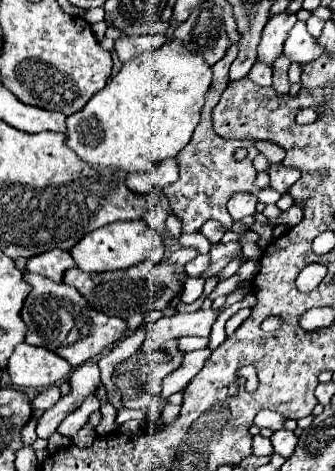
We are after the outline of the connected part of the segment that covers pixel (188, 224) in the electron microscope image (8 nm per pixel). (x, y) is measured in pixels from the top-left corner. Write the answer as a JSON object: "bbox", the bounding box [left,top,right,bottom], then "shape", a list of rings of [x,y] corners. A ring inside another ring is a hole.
{"bbox":[163,44,281,232],"shape":[[[231,44],[229,50],[225,52],[225,56],[217,64],[211,66],[213,82],[211,82],[211,86],[205,94],[205,106],[203,106],[203,112],[201,112],[201,122],[199,122],[191,142],[181,150],[181,154],[177,154],[179,180],[175,184],[169,184],[169,186],[163,188],[163,194],[167,196],[173,214],[179,216],[181,222],[183,222],[183,232],[197,232],[205,224],[205,220],[209,220],[209,218],[219,220],[227,230],[231,230],[233,228],[233,218],[229,216],[225,204],[227,204],[227,200],[233,192],[251,192],[255,194],[259,202],[266,205],[275,204],[281,197],[281,194],[271,187],[259,190],[253,184],[255,174],[257,174],[255,168],[253,168],[253,158],[259,154],[259,150],[255,148],[257,140],[253,140],[253,138],[251,140],[249,138],[247,140],[221,138],[219,134],[215,134],[215,130],[211,126],[211,110],[219,102],[221,92],[227,88],[229,66],[237,58],[237,54],[239,54],[239,46]],[[237,148],[247,148],[249,150],[249,156],[241,162],[237,162],[233,158]]]}

